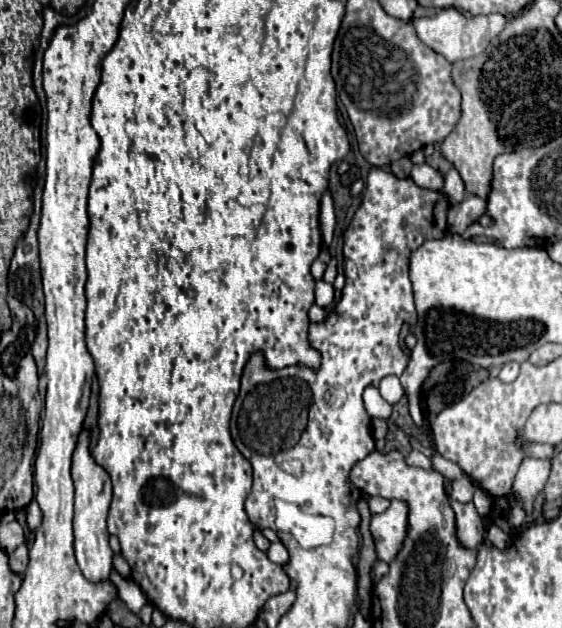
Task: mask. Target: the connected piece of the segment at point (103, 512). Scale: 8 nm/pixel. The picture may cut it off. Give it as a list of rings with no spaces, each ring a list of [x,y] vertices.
[[[87,428],[81,430],[77,448],[73,452],[73,483],[74,496],[74,551],[77,564],[87,580],[99,582],[109,578],[109,570],[113,568],[111,558],[113,550],[109,546],[109,532],[107,532],[107,512],[111,504],[111,478],[103,466],[95,462],[91,456],[91,432]]]

